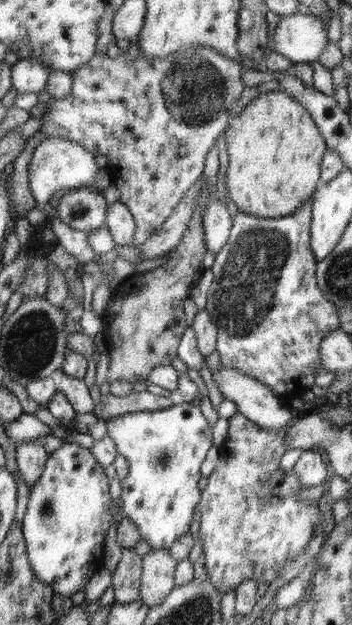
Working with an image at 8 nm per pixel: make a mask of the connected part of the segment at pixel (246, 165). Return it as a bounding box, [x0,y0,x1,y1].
[223,92,328,218]

